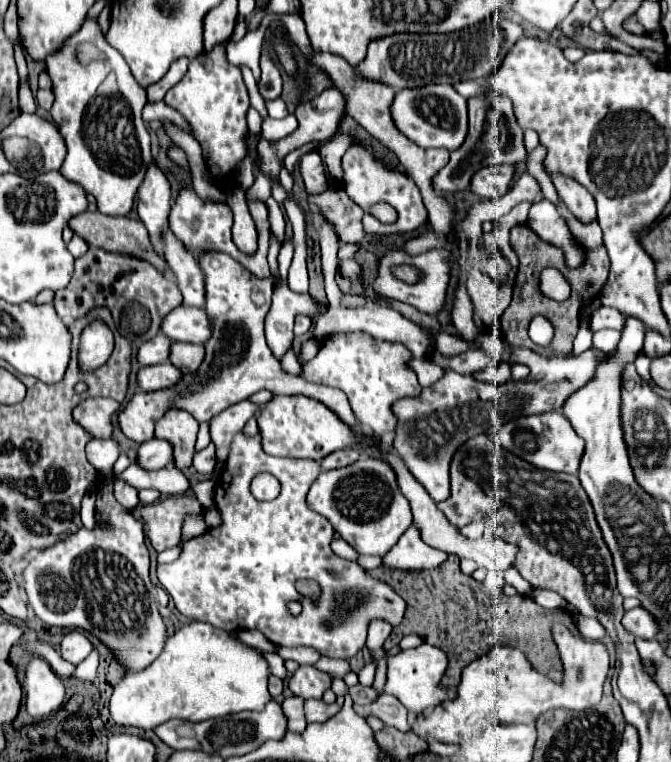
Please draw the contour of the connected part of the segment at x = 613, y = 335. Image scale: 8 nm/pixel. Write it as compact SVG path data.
M600 330L600 332L594 332L592 346L596 350L602 350L602 352L612 352L616 348L618 336L620 336L618 330Z

